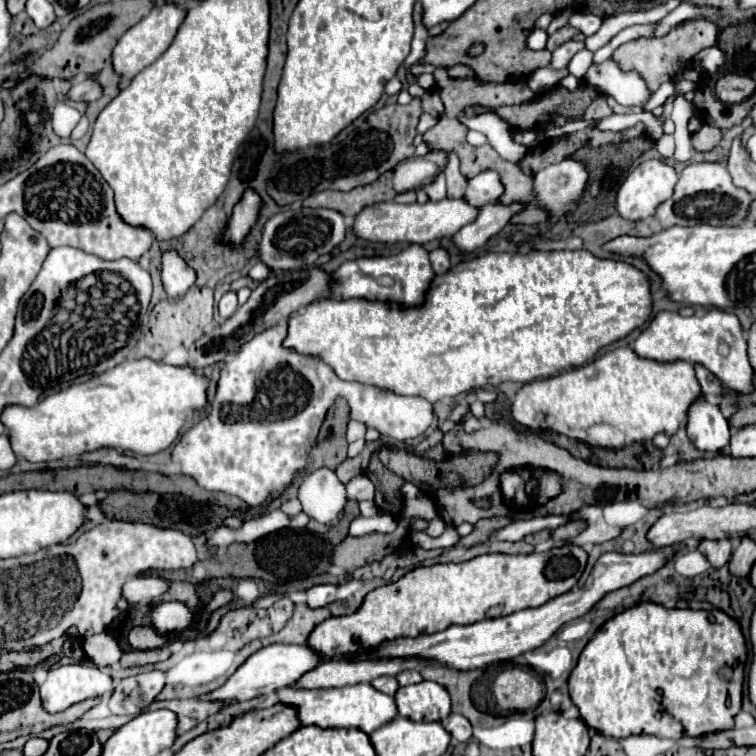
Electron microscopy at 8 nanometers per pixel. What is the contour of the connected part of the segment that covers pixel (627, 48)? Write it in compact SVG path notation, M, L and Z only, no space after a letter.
M689 20L689 22L673 26L661 38L637 38L627 44L621 44L615 50L613 60L619 64L623 72L631 72L631 70L637 72L647 82L649 92L655 92L663 82L675 78L675 74L679 72L681 60L691 60L699 50L713 46L717 42L717 36L719 36L717 24L709 20Z

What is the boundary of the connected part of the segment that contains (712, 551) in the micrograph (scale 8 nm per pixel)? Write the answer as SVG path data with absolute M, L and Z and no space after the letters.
M727 538L725 540L701 540L699 552L707 556L707 560L709 560L711 566L719 568L719 566L723 566L723 564L729 562L731 552L733 552L733 544Z

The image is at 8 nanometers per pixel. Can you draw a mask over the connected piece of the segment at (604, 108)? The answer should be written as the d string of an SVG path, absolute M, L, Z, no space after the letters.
M599 94L599 96L589 104L589 108L587 108L585 114L581 116L581 120L587 120L587 116L589 116L589 120L591 120L591 118L603 118L603 116L611 116L611 114L613 114L613 110L609 108L607 98L605 98L603 94Z

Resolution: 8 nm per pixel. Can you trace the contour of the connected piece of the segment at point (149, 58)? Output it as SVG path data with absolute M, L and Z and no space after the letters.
M161 4L155 6L151 10L149 16L145 16L141 22L137 22L133 28L129 28L121 40L117 42L117 46L113 48L113 70L121 76L131 80L133 76L137 76L137 72L141 72L143 68L147 68L149 64L153 64L153 60L157 60L173 42L179 24L183 22L185 12L179 10L175 4Z

